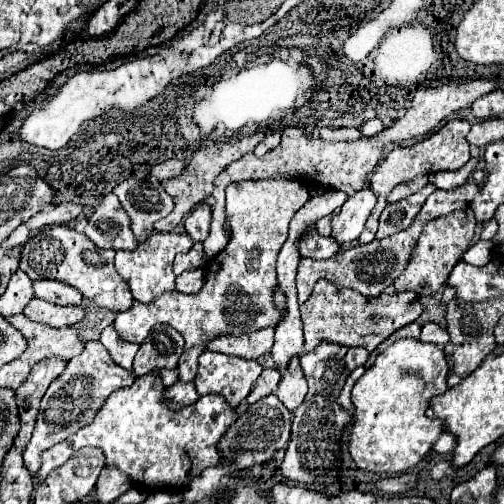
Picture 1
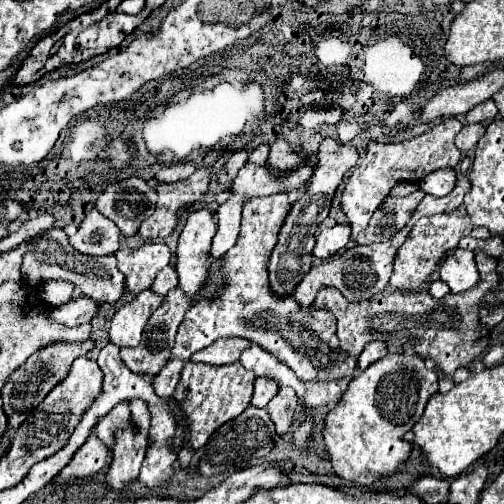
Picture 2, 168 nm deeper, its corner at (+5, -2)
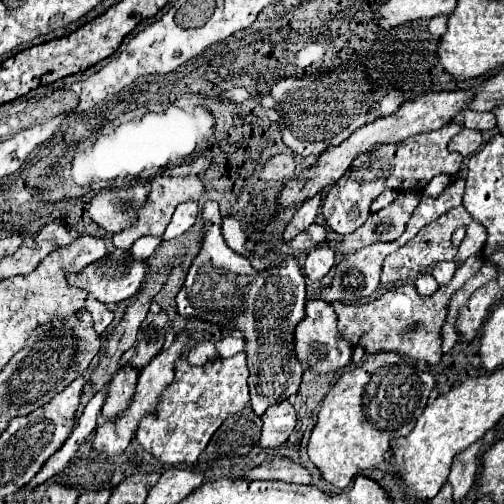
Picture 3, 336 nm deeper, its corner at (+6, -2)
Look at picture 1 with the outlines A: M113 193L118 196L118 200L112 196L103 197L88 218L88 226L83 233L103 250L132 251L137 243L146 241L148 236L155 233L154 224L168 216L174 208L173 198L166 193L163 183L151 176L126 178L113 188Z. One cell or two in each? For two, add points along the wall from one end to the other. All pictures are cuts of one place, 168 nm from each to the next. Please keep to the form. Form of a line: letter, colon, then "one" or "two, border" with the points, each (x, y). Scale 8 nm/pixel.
A: two, border (118, 199), (123, 211), (129, 218), (129, 227), (137, 242)

